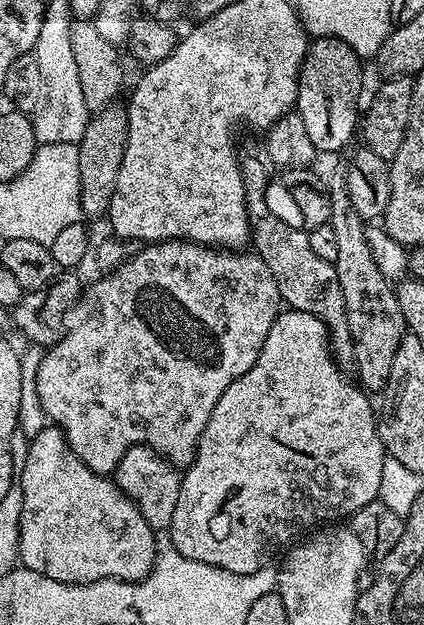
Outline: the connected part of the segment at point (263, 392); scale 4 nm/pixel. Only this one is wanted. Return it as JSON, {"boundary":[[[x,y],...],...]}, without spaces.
{"boundary":[[[282,310],[282,312],[277,315],[275,322],[271,326],[271,330],[267,330],[267,342],[263,342],[263,350],[259,350],[259,358],[255,358],[255,366],[251,366],[251,370],[247,370],[247,374],[243,374],[235,382],[231,382],[231,386],[227,386],[227,390],[223,390],[223,394],[219,398],[219,402],[215,402],[215,410],[211,410],[211,418],[207,418],[207,426],[203,426],[203,434],[197,443],[197,452],[195,455],[193,455],[193,461],[191,461],[190,464],[184,469],[181,477],[181,489],[179,490],[179,503],[175,506],[175,518],[171,518],[171,522],[169,523],[169,527],[167,529],[167,535],[173,539],[170,540],[171,547],[173,547],[175,551],[177,551],[179,554],[183,554],[187,558],[195,558],[195,562],[203,562],[204,564],[210,564],[216,568],[231,570],[231,574],[255,574],[255,570],[263,570],[264,568],[270,567],[270,565],[274,563],[273,555],[275,555],[277,551],[280,553],[282,549],[286,547],[286,545],[288,545],[290,542],[296,541],[302,534],[308,533],[310,530],[321,526],[316,526],[316,524],[321,524],[324,522],[324,520],[333,520],[329,522],[344,521],[341,520],[344,518],[344,516],[345,519],[352,517],[353,513],[359,511],[363,506],[367,506],[367,502],[378,499],[379,481],[383,478],[383,462],[385,461],[387,455],[383,442],[377,433],[378,417],[375,415],[375,408],[372,408],[372,406],[369,405],[368,398],[370,399],[370,397],[366,395],[366,393],[362,391],[362,389],[358,387],[358,385],[354,383],[352,379],[349,381],[345,376],[348,375],[346,375],[343,369],[337,365],[337,361],[333,358],[332,351],[329,347],[329,333],[325,330],[325,324],[319,318],[317,318],[315,314],[294,312],[292,310]]]}

